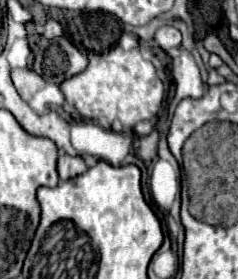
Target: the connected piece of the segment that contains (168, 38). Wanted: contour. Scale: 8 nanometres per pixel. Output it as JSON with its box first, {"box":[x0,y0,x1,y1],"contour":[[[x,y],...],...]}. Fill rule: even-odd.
{"box":[156,26,182,50],"contour":[[[162,26],[162,28],[158,28],[158,32],[156,32],[156,42],[160,44],[160,48],[168,50],[168,48],[172,48],[172,46],[180,46],[182,34],[180,34],[180,30],[174,28],[174,26]]]}

